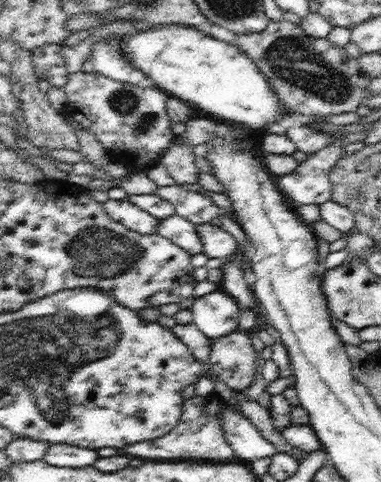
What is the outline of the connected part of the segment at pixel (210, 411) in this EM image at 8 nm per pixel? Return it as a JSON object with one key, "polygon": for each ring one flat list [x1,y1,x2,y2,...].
{"polygon":[[216,392,208,396,192,397,185,400,185,414,181,423,170,432,156,440,143,440,136,444,130,444,124,448,129,456,142,458,178,458,178,460,194,460,194,462,220,462,232,460,238,456,236,449,230,444,225,431,225,408,227,402]]}

